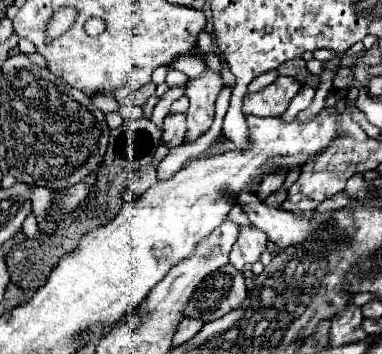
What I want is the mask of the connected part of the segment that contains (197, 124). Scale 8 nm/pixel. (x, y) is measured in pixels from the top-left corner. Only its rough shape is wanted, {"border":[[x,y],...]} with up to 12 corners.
{"border":[[208,69],[186,87],[190,109],[184,143],[196,141],[214,121],[224,87]]}

